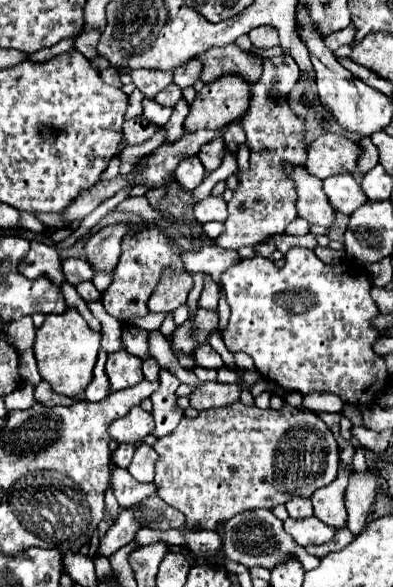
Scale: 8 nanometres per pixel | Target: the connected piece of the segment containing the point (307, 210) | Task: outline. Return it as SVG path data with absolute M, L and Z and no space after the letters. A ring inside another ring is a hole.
M284 163L284 171L296 187L298 217L306 219L310 225L330 227L334 223L334 209L330 207L330 203L322 191L322 181L314 179L300 165Z

